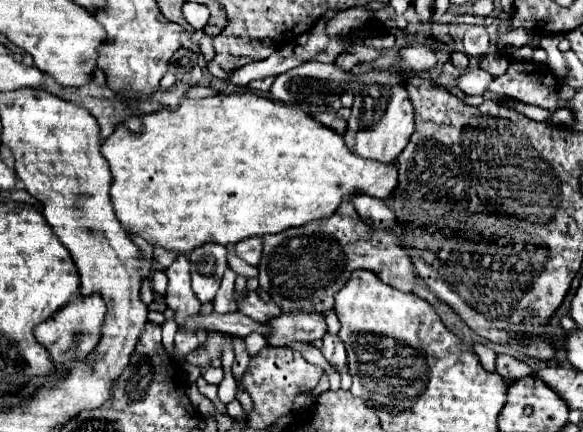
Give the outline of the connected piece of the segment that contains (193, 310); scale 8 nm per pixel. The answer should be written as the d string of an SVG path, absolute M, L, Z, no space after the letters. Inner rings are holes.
M177 254L175 262L163 270L167 274L167 306L175 310L175 322L181 326L189 316L195 316L201 308L191 290L189 276L189 256Z

